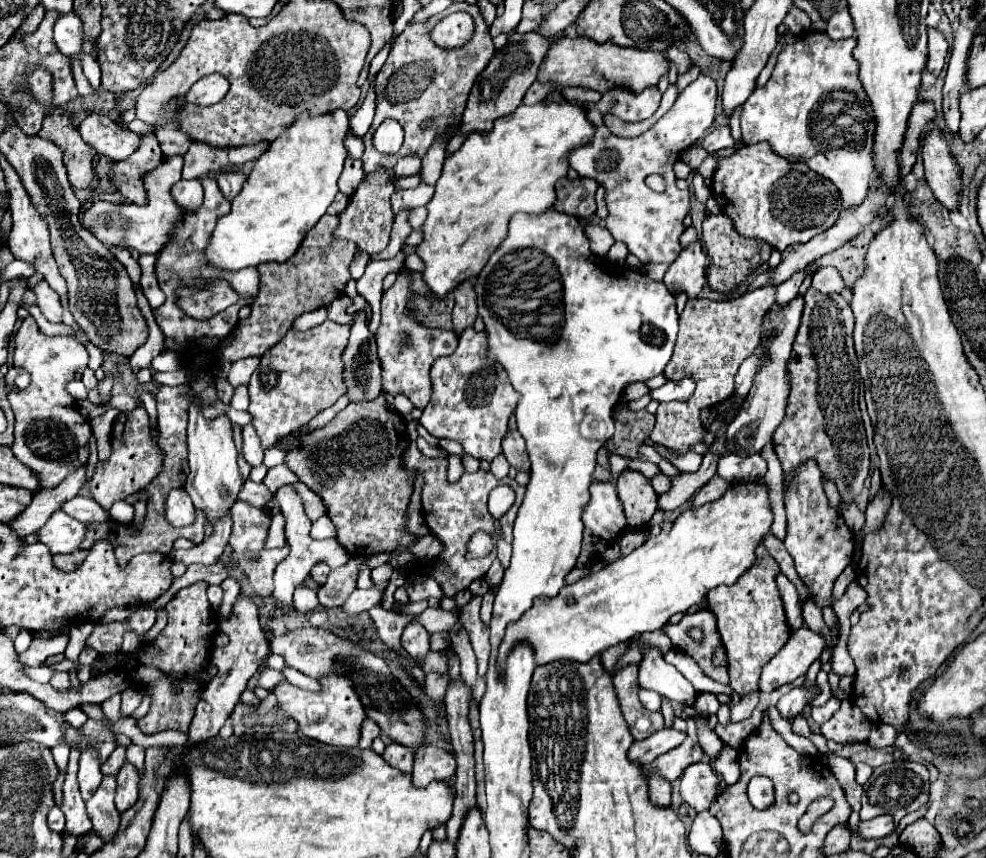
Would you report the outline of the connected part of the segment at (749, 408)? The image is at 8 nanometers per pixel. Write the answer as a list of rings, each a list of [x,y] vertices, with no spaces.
[[[797,295],[787,305],[775,303],[769,309],[769,313],[765,315],[765,319],[761,323],[761,347],[763,347],[765,357],[761,361],[761,367],[759,367],[757,377],[753,381],[753,387],[751,387],[747,399],[743,401],[743,407],[739,409],[733,423],[727,427],[727,451],[737,453],[741,457],[761,451],[763,445],[767,445],[771,441],[775,429],[783,421],[787,397],[791,391],[787,363],[791,357],[791,345],[793,345],[793,339],[795,339],[795,333],[799,327],[801,311],[803,311],[803,297]]]

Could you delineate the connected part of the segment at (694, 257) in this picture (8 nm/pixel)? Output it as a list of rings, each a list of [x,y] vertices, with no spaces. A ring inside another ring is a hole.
[[[693,241],[679,257],[669,265],[663,283],[669,287],[669,291],[685,291],[691,299],[699,295],[699,291],[705,285],[705,267],[707,267],[707,255],[703,251],[701,241]]]

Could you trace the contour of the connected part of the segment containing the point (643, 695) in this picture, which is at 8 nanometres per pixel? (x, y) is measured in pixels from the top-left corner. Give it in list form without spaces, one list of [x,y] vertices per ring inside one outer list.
[[[643,687],[639,689],[639,701],[649,711],[659,711],[659,707],[661,707],[661,695],[657,695],[653,691],[647,691]]]

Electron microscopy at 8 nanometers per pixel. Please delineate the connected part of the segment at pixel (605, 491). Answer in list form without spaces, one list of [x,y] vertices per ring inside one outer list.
[[[591,483],[591,503],[583,511],[585,527],[599,539],[613,541],[627,529],[615,483]]]

